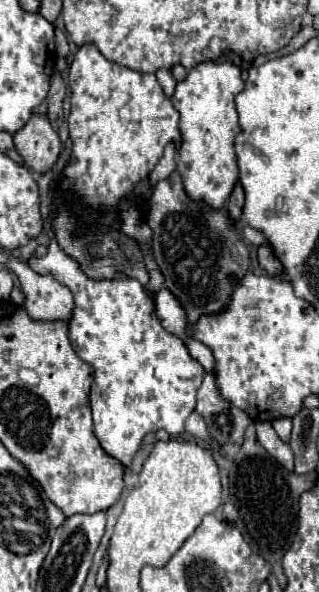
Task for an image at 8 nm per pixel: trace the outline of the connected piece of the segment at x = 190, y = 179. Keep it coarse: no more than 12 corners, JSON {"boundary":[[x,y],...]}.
{"boundary":[[205,61],[177,83],[179,173],[223,207],[239,179],[241,69]]}

